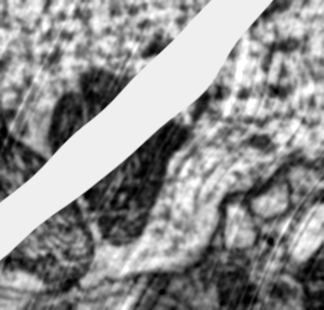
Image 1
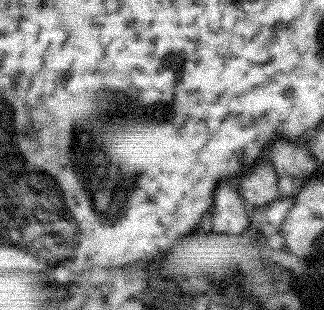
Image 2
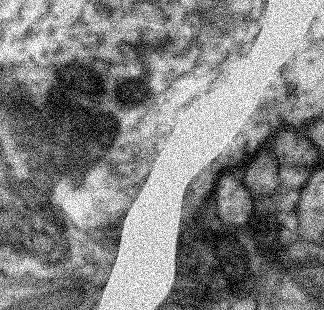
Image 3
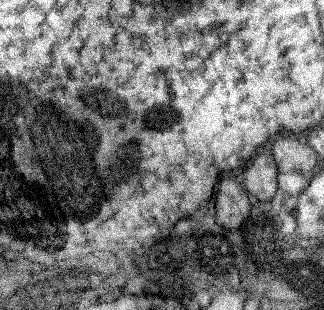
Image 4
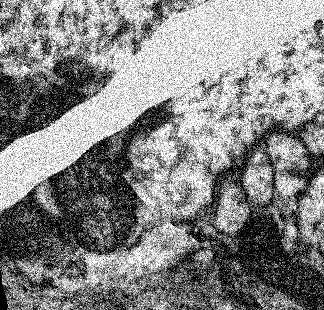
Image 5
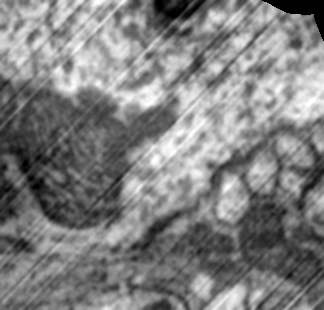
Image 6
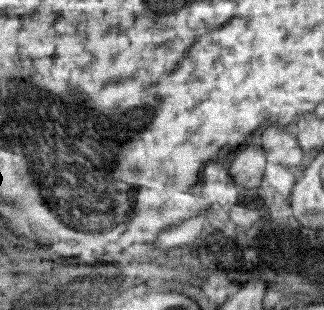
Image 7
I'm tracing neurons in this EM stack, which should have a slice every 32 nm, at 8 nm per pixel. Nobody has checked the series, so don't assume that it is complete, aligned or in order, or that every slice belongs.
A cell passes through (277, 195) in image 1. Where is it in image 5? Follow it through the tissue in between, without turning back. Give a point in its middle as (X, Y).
(257, 179)

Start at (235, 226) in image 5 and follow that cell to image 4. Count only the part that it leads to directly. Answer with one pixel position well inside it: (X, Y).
(233, 203)

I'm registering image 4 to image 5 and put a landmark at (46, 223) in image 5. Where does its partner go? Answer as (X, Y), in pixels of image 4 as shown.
(19, 191)

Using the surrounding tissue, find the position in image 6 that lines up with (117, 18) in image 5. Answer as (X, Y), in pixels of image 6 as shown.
(151, 61)

